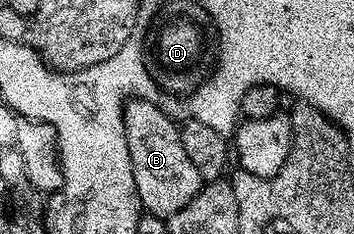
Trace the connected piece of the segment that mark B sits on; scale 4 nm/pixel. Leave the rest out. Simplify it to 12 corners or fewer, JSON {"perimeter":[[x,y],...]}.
{"perimeter":[[151,98],[125,102],[141,208],[178,213],[202,190],[175,123]]}

